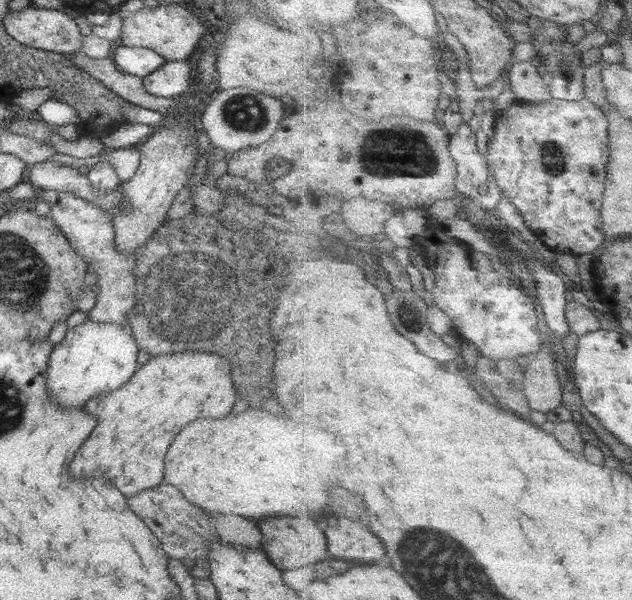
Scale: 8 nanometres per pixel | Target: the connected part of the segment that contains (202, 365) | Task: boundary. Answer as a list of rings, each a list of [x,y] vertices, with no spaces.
[[[194,350],[150,357],[122,388],[86,402],[84,412],[96,420],[96,426],[74,454],[68,476],[78,480],[84,470],[84,478],[108,478],[125,498],[160,485],[164,454],[172,438],[200,416],[224,418],[236,400],[230,366],[224,358]]]

